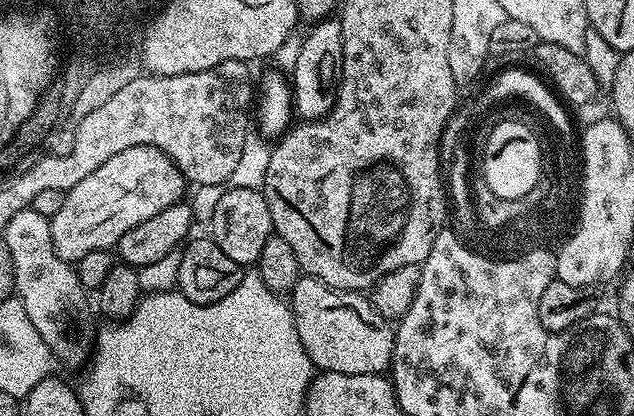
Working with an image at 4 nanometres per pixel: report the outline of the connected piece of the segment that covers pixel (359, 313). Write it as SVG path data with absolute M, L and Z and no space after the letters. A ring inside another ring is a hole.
M302 275L288 294L288 304L290 312L294 314L294 326L300 335L300 343L310 357L310 362L319 370L348 375L382 375L389 370L390 360L394 354L394 329L391 322L374 310L374 304L371 303L369 296L358 291L333 289L320 279Z

